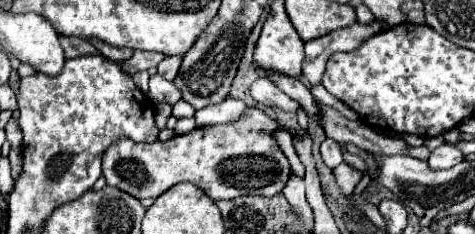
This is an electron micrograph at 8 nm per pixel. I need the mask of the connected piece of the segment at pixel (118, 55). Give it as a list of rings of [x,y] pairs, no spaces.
[[[92,41],[92,45],[94,45],[106,59],[110,59],[110,61],[124,61],[124,59],[130,59],[132,53],[134,53],[134,49],[128,49],[128,47],[124,47],[124,49],[112,49],[110,45],[96,45],[94,41]]]

